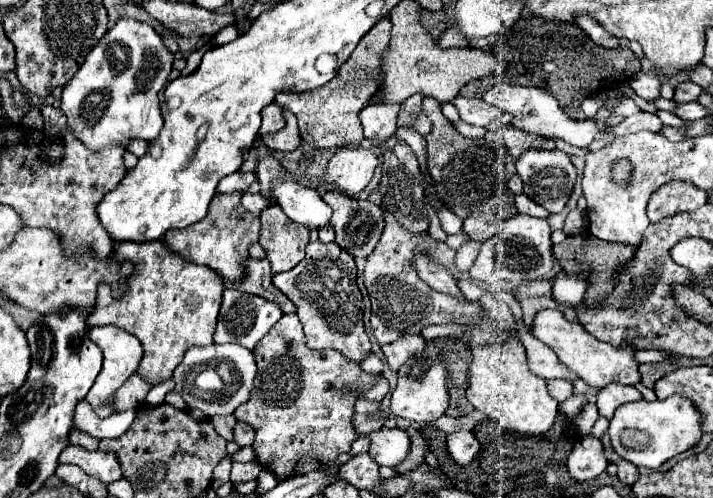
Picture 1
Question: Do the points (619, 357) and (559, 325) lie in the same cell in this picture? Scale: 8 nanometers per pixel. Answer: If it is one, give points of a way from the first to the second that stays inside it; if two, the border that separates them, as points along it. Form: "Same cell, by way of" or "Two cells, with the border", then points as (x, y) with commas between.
Same cell, by way of (582, 349)

